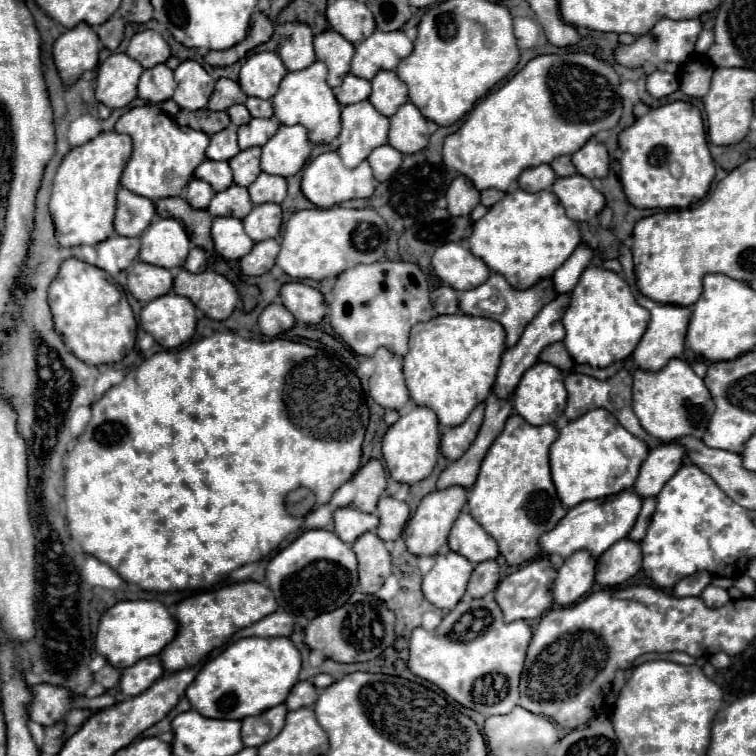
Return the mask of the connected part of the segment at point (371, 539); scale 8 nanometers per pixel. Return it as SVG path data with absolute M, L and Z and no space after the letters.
M368 531L352 543L352 549L358 557L360 591L368 595L378 593L378 589L384 585L384 581L392 573L390 553L384 547L384 541L378 539L376 533Z

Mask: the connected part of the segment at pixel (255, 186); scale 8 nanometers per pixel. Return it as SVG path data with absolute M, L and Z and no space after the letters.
M260 173L258 179L248 187L254 205L262 203L282 203L286 197L286 179L280 175Z

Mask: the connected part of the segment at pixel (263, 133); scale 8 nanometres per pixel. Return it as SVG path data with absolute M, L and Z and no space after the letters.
M252 119L250 123L236 127L240 149L262 147L276 133L278 125L280 123L272 121L272 119Z

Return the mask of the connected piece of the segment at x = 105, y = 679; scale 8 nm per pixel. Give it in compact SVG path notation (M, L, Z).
M106 665L104 669L100 669L98 673L94 673L94 681L100 683L104 689L110 689L118 683L118 677L120 677L120 671L114 669L112 665Z

